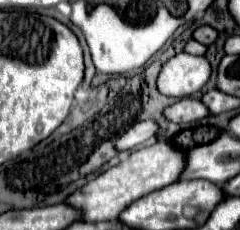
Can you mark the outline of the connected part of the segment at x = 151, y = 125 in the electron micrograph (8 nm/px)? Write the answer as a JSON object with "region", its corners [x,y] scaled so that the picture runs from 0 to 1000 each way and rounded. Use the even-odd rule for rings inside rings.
{"region":[[[629,522],[571,530],[571,539],[554,539],[529,574],[513,574],[513,583],[479,609],[479,652],[488,652],[488,661],[546,652],[546,643],[596,626],[604,609],[621,609],[646,574],[654,574],[654,539],[646,539],[646,530],[629,530]]]}

